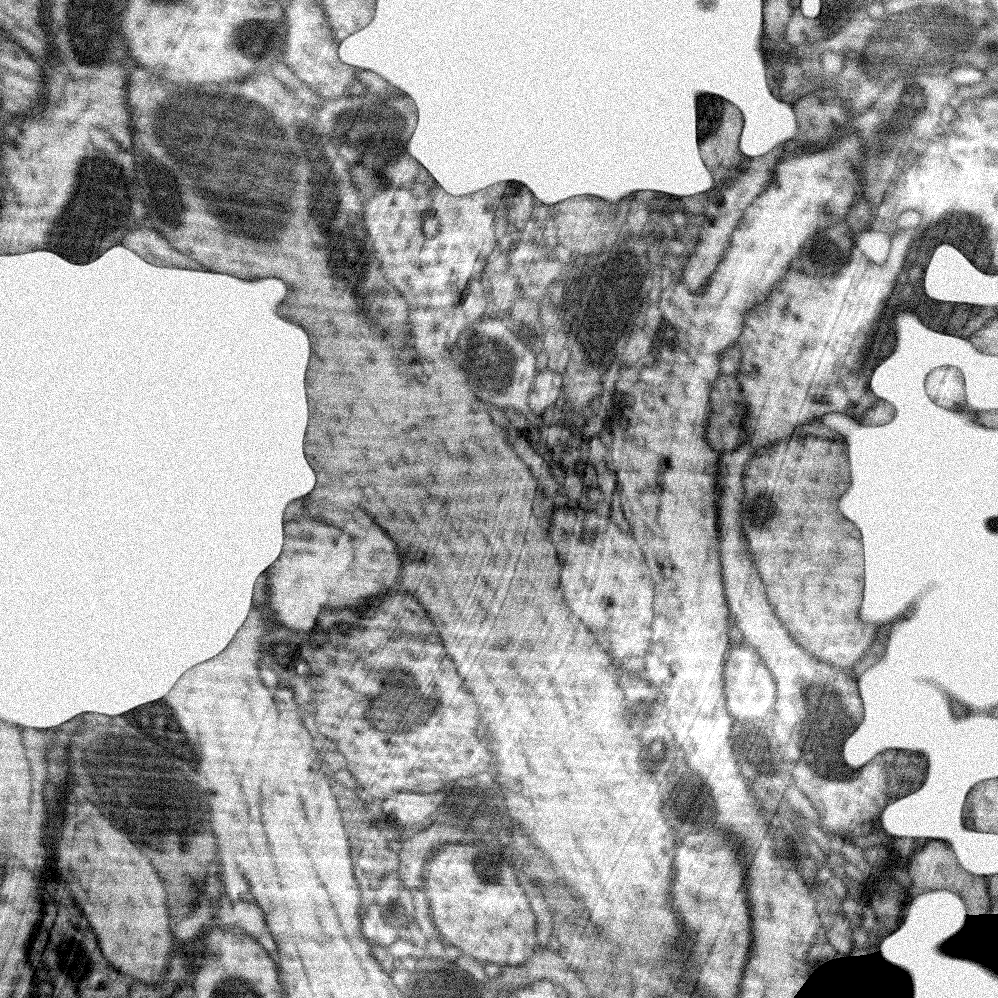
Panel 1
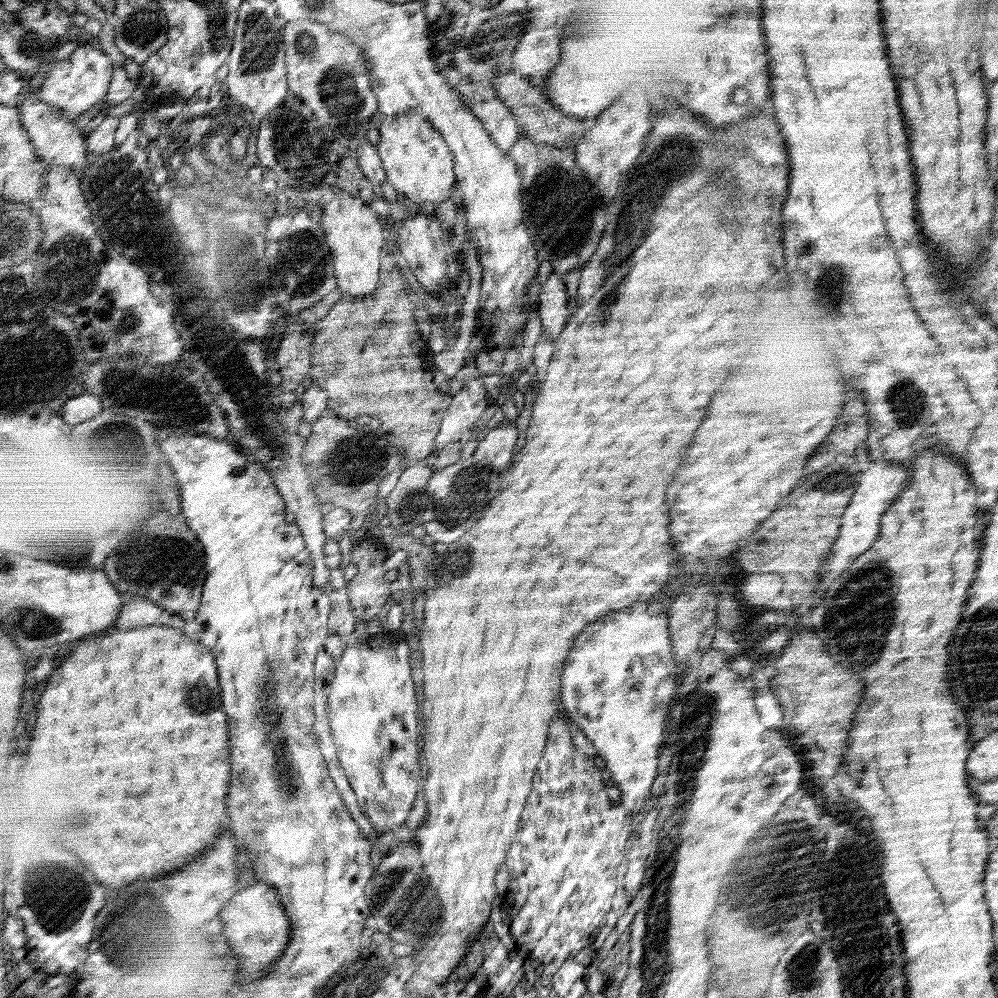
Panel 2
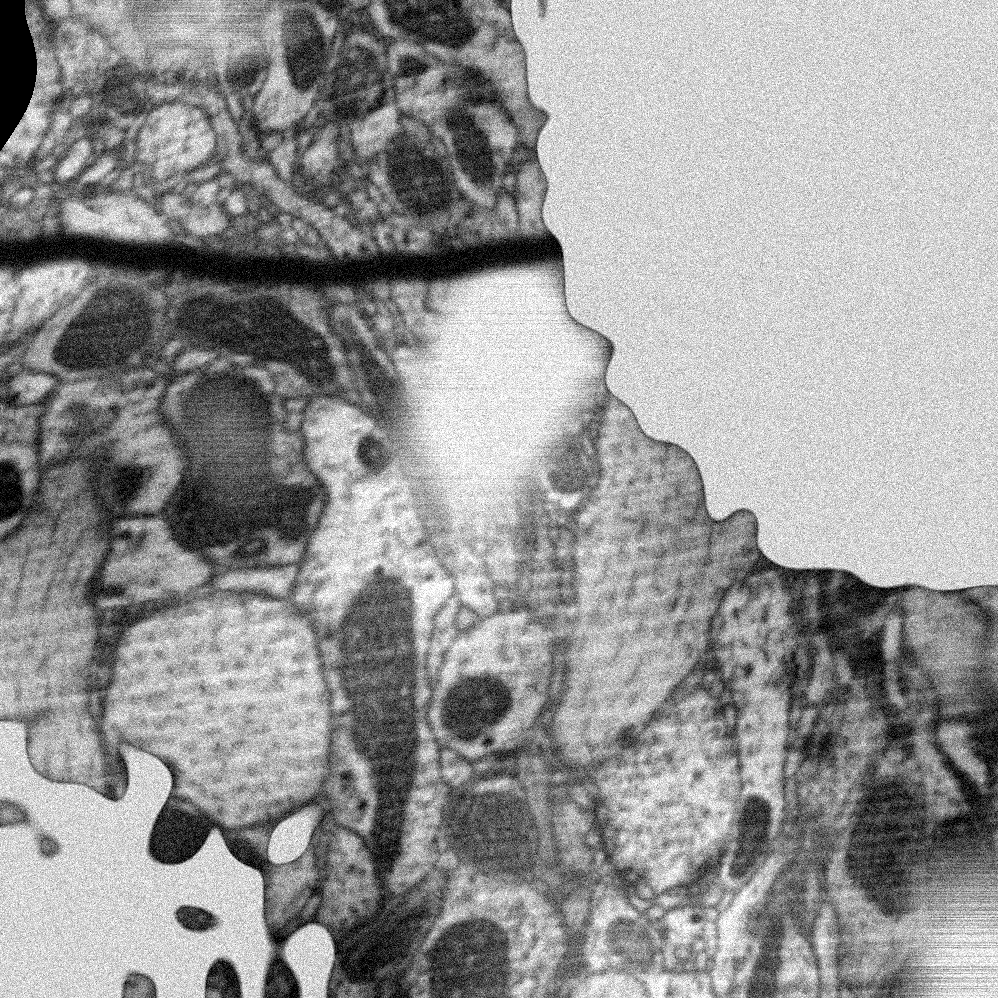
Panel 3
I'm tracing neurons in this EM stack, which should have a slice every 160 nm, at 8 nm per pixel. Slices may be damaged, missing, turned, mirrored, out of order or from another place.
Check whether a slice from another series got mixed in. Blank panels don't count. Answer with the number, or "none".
none

